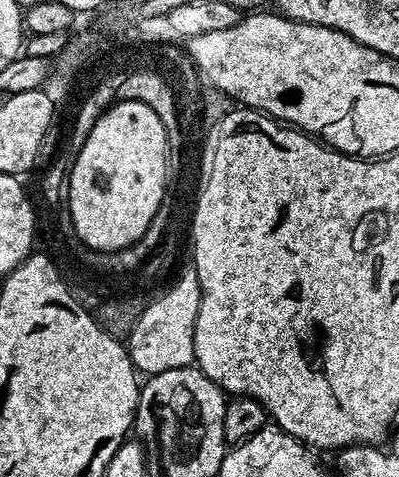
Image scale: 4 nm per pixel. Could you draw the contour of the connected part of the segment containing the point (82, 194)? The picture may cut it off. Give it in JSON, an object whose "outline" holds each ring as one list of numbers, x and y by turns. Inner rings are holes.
{"outline":[[117,100,97,120,69,176,69,216,89,251,124,249,147,231,163,202,168,151,166,128,146,103]]}

